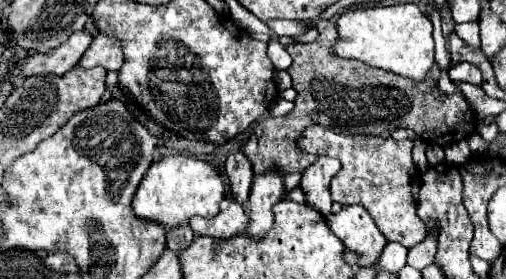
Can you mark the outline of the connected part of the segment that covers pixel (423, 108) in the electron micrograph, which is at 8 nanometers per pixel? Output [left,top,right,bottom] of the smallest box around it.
[243,20,475,174]

